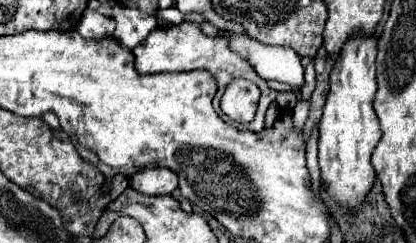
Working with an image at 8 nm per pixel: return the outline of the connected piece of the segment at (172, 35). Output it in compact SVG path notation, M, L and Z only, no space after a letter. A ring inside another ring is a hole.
M183 22L179 26L173 26L173 28L155 28L133 52L135 56L135 70L139 74L157 74L157 72L181 72L181 70L207 70L215 82L217 82L217 94L213 98L213 108L215 112L225 118L225 114L221 112L220 100L221 100L221 88L225 88L233 78L247 78L251 82L255 82L261 91L255 120L249 122L247 130L253 132L260 132L265 127L265 117L267 112L267 106L275 100L277 92L271 90L267 86L265 80L261 80L255 70L247 64L247 60L243 60L241 56L237 56L235 52L229 50L227 42L223 38L215 38L215 36L207 36L201 32L199 24L195 22Z

